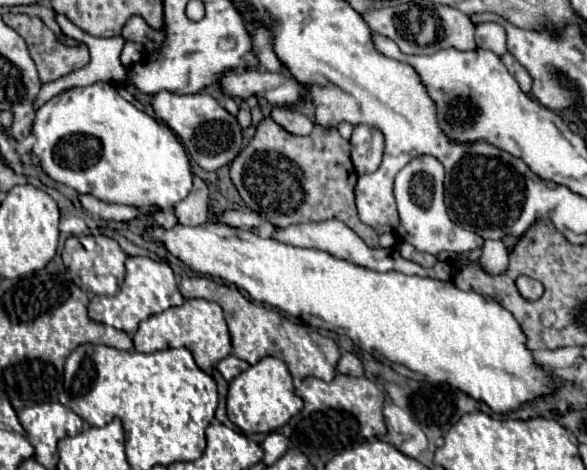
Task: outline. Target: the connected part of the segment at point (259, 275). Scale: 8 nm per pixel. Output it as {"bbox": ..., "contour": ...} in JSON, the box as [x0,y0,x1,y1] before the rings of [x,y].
{"bbox":[145,222,555,412],"contour":[[[205,222],[201,226],[175,224],[173,228],[147,226],[145,234],[153,242],[165,246],[191,270],[227,280],[243,288],[255,302],[279,308],[289,316],[303,320],[307,326],[345,334],[365,352],[419,372],[429,382],[451,384],[475,400],[483,400],[493,412],[515,410],[517,406],[555,390],[555,380],[533,362],[531,350],[525,346],[525,334],[513,314],[497,302],[485,300],[481,294],[459,290],[453,282],[407,276],[401,272],[375,272],[333,258],[321,250],[289,246],[275,238],[261,238],[255,232],[239,230],[221,222]]]}

